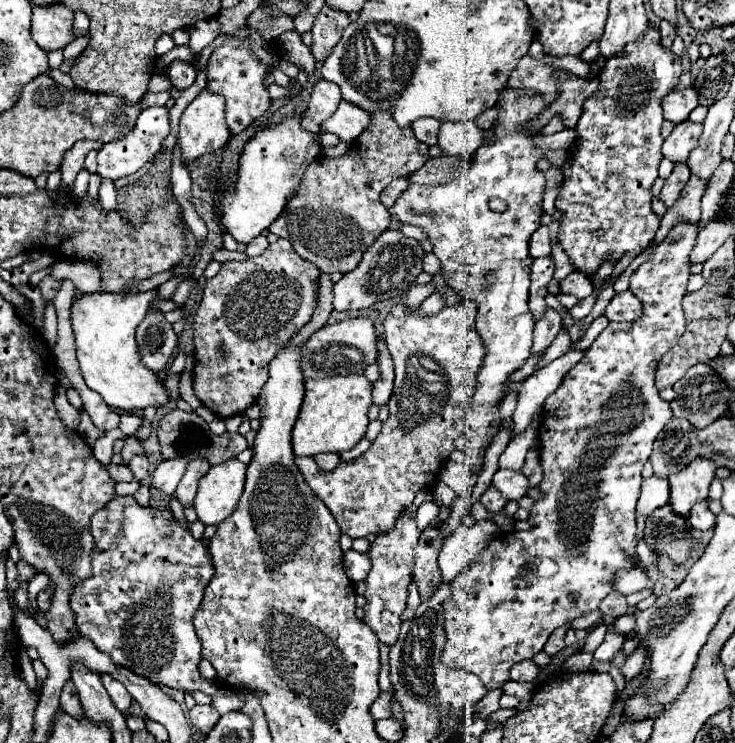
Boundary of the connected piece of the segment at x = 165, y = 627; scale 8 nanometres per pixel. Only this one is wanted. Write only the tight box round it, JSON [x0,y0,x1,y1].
[71,495,217,695]

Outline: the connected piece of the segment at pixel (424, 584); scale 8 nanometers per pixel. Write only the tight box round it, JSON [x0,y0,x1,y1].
[413,527,443,599]

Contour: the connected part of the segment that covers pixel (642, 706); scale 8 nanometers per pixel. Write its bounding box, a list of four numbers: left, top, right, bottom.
[625,695,661,719]

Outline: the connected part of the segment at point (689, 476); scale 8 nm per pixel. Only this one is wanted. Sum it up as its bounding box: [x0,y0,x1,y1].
[669,457,716,517]

